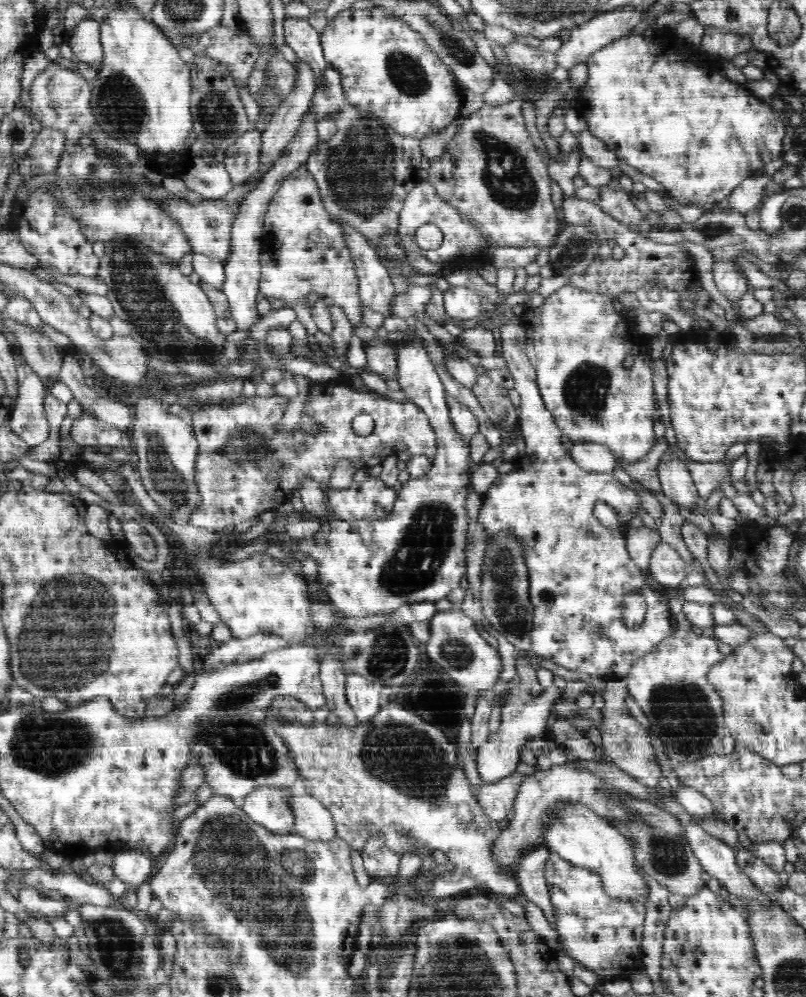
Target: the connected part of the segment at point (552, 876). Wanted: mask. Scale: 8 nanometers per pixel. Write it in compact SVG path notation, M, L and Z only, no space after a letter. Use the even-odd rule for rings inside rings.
M552 851L546 861L545 881L554 907L559 943L568 956L593 970L600 978L628 979L639 970L614 964L634 964L640 956L640 946L644 946L645 898L622 902L622 899L606 894L598 875L586 867L574 866Z

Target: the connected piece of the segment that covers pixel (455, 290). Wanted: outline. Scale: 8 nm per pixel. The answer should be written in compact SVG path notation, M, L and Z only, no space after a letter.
M450 287L443 292L443 303L449 319L481 319L481 298L474 287Z

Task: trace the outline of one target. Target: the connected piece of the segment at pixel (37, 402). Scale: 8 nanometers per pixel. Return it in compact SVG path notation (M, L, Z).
M14 353L14 356L17 366L17 392L20 392L20 396L13 400L13 406L11 406L7 422L22 442L25 442L29 447L40 446L40 444L46 442L48 436L50 436L50 425L45 415L44 406L44 400L49 385L44 381L44 378L40 378L27 364L25 364L25 361L21 361L21 353Z

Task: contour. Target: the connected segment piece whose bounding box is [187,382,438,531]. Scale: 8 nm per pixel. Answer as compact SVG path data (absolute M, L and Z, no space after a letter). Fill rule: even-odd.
M312 383L309 395L303 402L302 412L315 418L321 424L320 432L308 434L300 426L291 431L278 431L280 420L291 400L273 395L270 397L242 397L238 401L214 401L202 403L191 409L195 436L198 441L198 454L195 462L195 486L199 496L199 505L187 516L187 522L192 526L199 526L211 531L220 531L226 526L242 524L252 518L275 510L290 501L296 492L300 491L304 478L313 478L321 487L326 489L330 485L332 471L339 460L348 460L354 465L357 477L367 474L374 466L382 464L390 454L399 450L409 452L411 456L428 456L434 461L438 439L436 431L430 424L428 415L417 404L396 396L383 396L370 393L360 388L360 385ZM366 413L372 416L374 428L368 436L360 436L352 429L352 420L358 414Z

